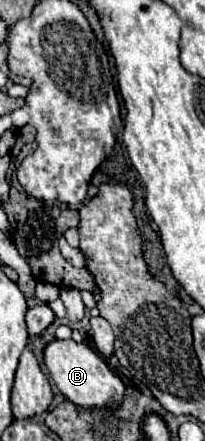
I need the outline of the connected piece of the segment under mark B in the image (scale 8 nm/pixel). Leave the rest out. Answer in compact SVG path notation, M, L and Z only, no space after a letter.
M72 339L68 341L52 341L46 345L44 349L44 363L48 367L48 373L52 377L52 381L56 383L56 387L60 389L60 393L72 401L74 405L92 409L92 407L112 407L118 409L124 401L124 393L126 387L122 383L122 379L118 375L114 375L106 361L94 353L88 345L84 343L76 343Z

